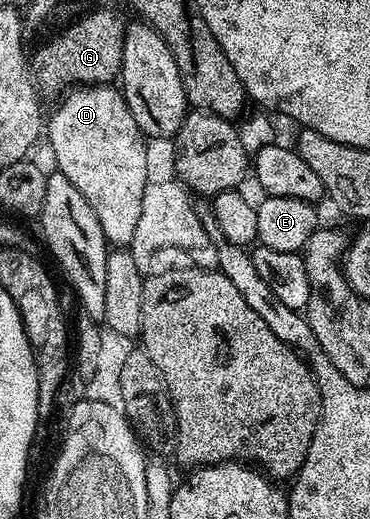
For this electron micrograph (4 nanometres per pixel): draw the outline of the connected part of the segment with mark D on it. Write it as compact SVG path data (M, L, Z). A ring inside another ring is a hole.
M80 84L69 89L64 96L60 107L46 118L46 138L48 134L48 146L56 157L55 169L64 174L82 196L86 196L86 204L94 208L94 216L98 216L98 224L102 224L102 232L109 243L116 248L127 247L142 212L142 192L146 184L145 135L140 133L123 94L115 85Z

